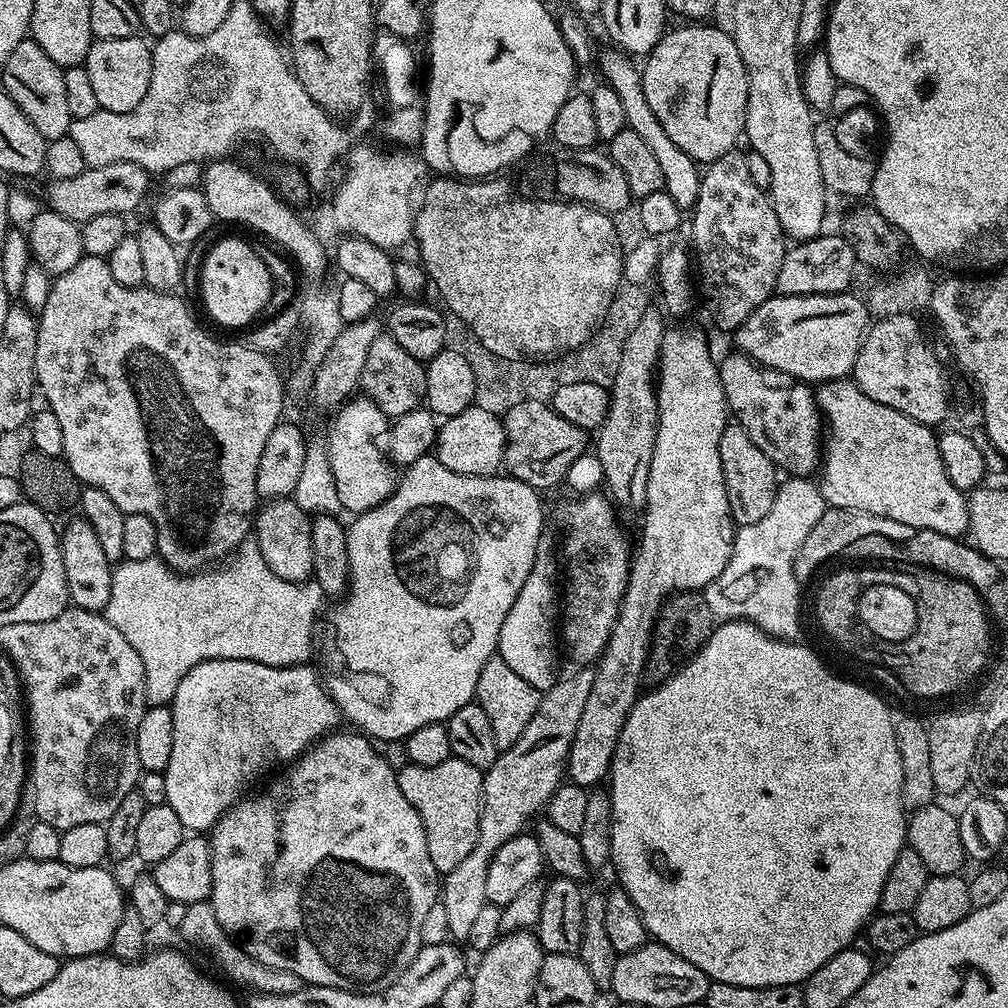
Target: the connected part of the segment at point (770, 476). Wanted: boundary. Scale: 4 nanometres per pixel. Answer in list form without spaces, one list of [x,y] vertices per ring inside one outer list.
[[[737,422],[729,423],[728,427],[722,430],[722,438],[718,442],[718,458],[722,458],[722,474],[733,521],[740,526],[760,521],[770,511],[770,506],[774,506],[778,468],[751,441],[746,430]]]

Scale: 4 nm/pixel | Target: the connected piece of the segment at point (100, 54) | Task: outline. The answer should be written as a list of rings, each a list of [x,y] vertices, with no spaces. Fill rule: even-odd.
[[[143,35],[130,38],[110,38],[109,40],[93,39],[82,67],[86,70],[86,74],[90,74],[92,89],[103,111],[129,112],[134,110],[134,106],[138,106],[138,102],[142,102],[142,98],[146,98],[146,90],[150,90],[152,44]]]

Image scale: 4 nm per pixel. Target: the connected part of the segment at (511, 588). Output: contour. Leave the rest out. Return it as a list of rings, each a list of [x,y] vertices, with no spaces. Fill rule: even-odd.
[[[435,454],[418,458],[418,462],[407,465],[399,477],[396,489],[381,502],[377,508],[369,512],[361,512],[351,525],[347,525],[348,553],[350,554],[350,591],[339,601],[340,604],[332,612],[332,628],[336,631],[336,648],[344,657],[340,661],[332,660],[326,672],[326,687],[341,717],[349,720],[363,735],[373,741],[403,741],[414,730],[427,724],[447,722],[462,706],[473,703],[478,686],[478,674],[482,674],[482,666],[491,656],[497,655],[498,634],[502,630],[502,622],[506,622],[506,614],[510,614],[510,606],[514,606],[514,598],[518,598],[518,590],[522,590],[522,582],[530,575],[530,566],[534,566],[536,547],[539,546],[544,528],[544,508],[540,505],[541,493],[526,482],[515,480],[507,474],[494,476],[463,476],[454,474],[454,470],[446,470],[442,462],[438,462]]]

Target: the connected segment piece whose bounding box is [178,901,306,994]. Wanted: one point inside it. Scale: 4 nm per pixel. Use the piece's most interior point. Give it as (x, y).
(200, 925)

